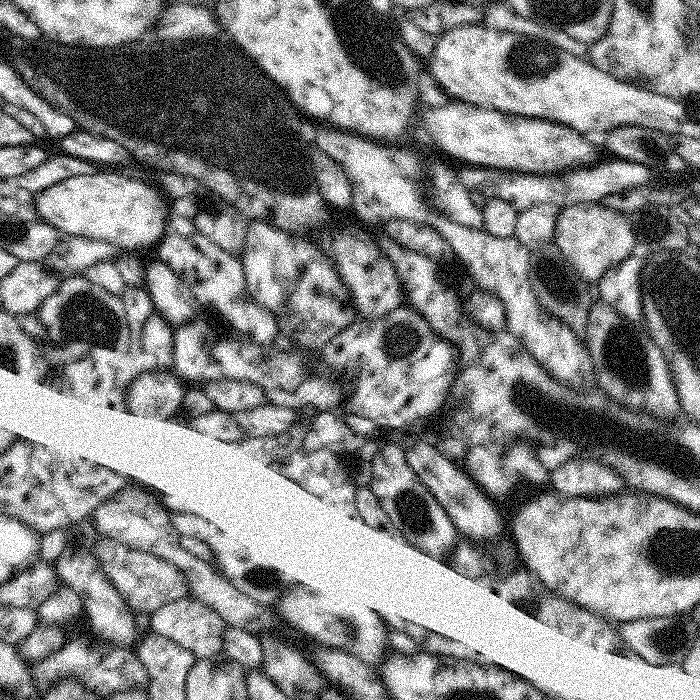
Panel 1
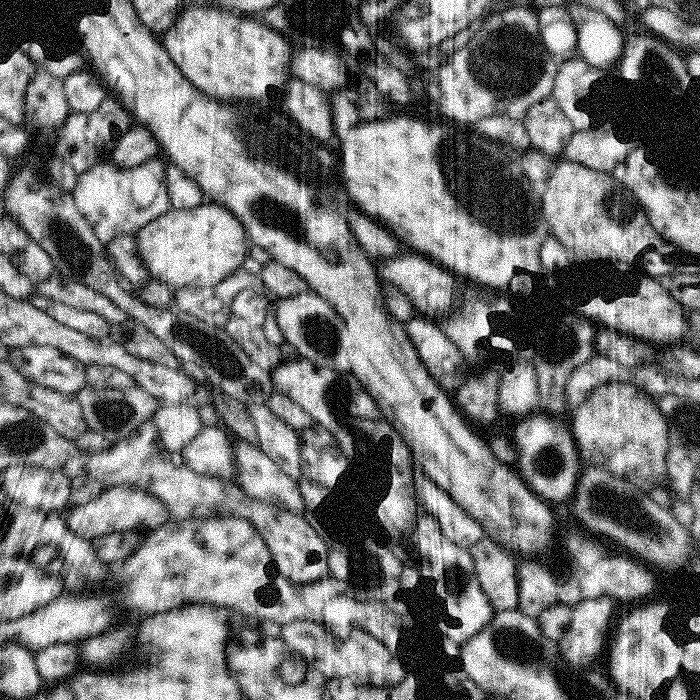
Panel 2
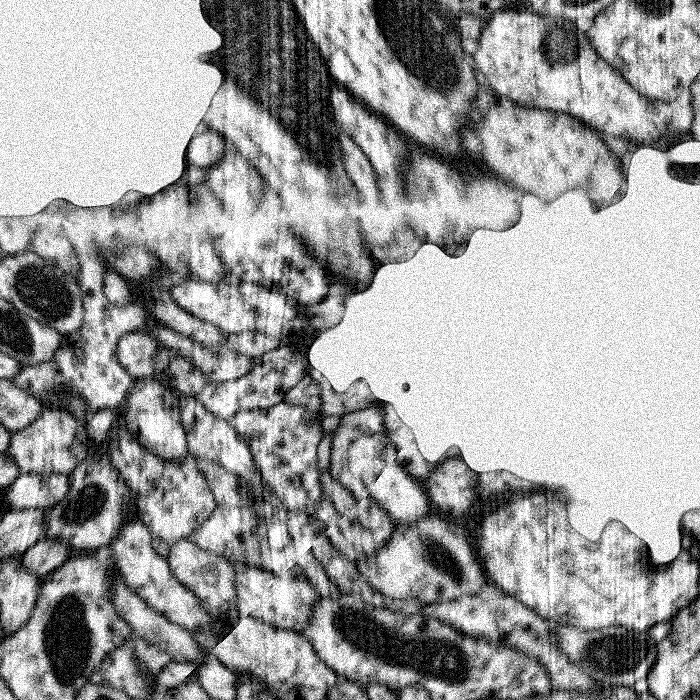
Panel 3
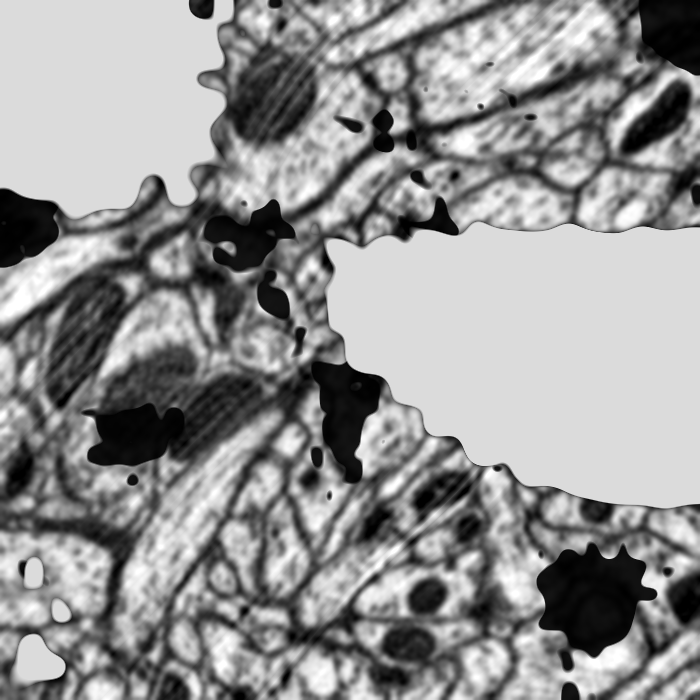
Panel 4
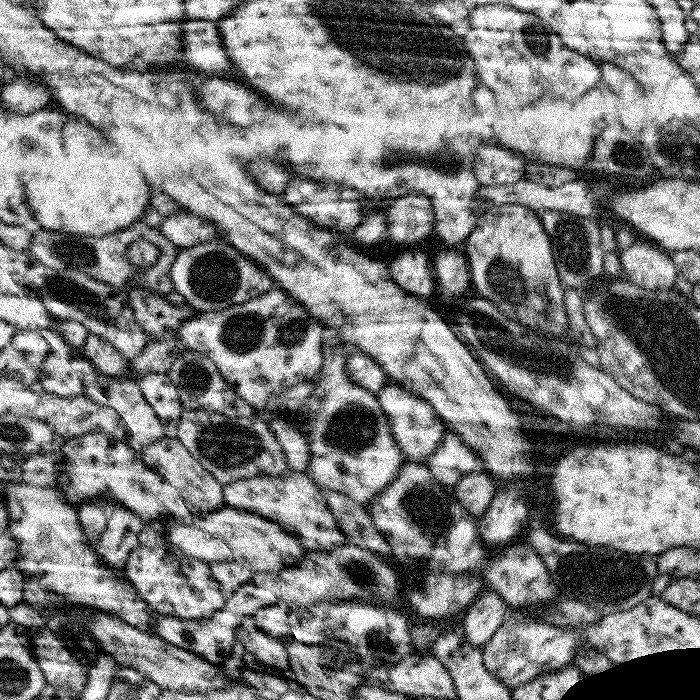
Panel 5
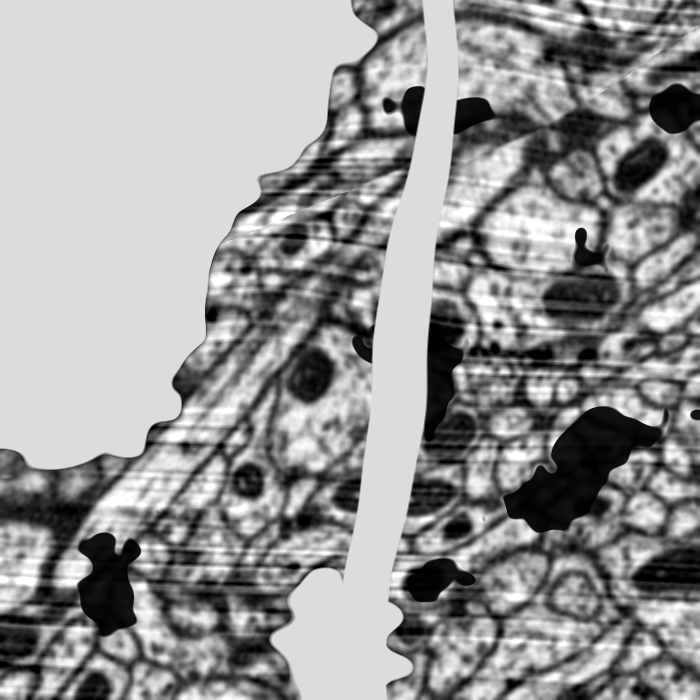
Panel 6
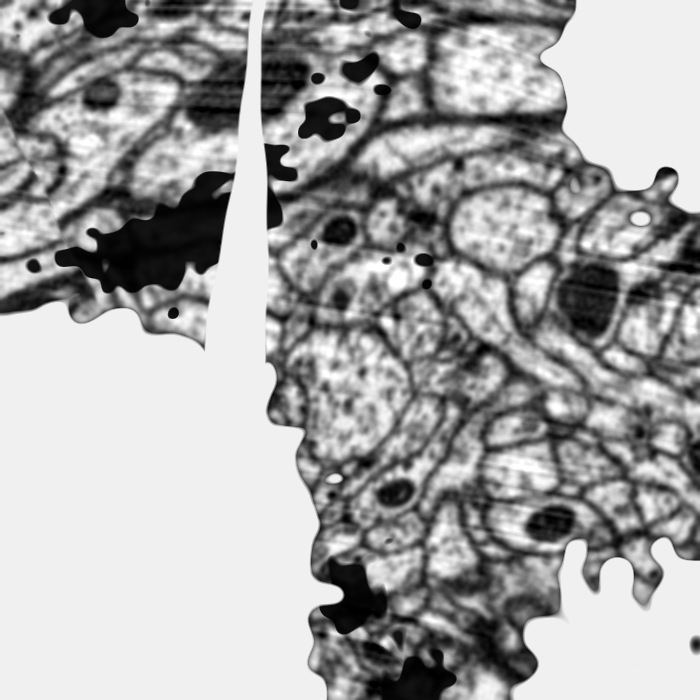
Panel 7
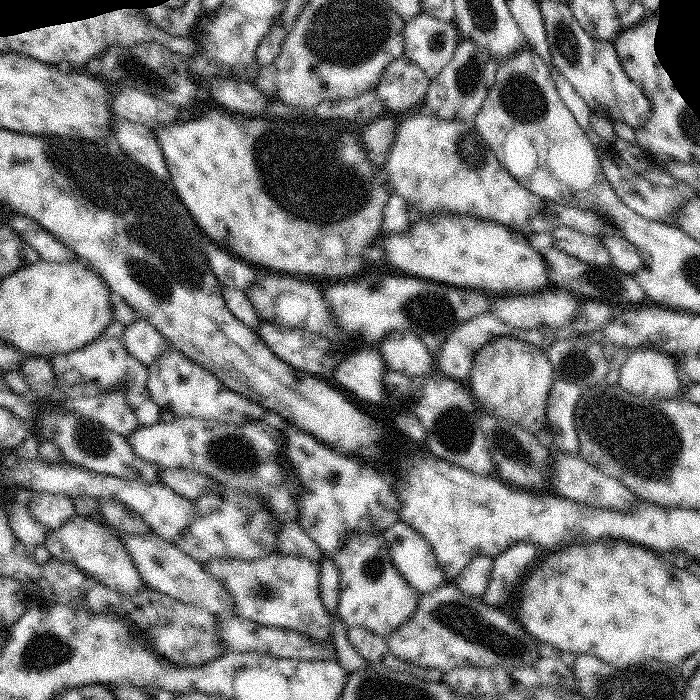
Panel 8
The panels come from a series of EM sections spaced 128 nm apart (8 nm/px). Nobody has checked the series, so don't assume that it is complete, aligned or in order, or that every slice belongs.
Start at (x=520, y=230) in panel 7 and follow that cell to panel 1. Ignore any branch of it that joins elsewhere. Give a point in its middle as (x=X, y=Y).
(x=105, y=206)

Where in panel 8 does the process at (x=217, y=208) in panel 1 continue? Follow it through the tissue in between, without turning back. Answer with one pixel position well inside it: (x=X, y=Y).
(x=143, y=342)

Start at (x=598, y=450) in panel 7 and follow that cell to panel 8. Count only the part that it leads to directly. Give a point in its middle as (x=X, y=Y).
(x=95, y=551)

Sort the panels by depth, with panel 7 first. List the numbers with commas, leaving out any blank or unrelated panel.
7, 4, 6, 5, 2, 8, 3, 1

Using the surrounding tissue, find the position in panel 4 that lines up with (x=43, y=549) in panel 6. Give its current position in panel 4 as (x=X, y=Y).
(x=112, y=555)

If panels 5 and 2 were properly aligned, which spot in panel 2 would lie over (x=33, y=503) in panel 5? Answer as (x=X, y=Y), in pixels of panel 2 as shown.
(x=114, y=586)

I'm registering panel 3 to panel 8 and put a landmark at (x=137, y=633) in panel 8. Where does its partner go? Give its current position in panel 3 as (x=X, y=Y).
(x=160, y=489)

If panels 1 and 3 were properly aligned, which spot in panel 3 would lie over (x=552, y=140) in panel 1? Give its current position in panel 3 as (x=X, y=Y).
(x=562, y=145)

